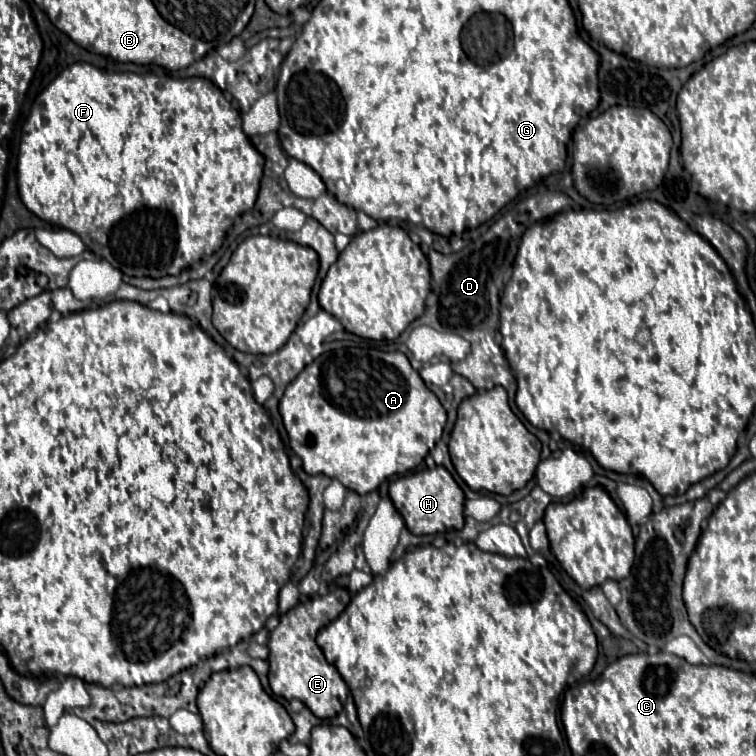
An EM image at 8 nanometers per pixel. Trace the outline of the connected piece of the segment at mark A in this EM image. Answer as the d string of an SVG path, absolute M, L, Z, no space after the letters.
M335 350L335 352L327 352L327 354L321 354L319 358L315 358L311 364L307 364L307 368L303 368L303 372L287 386L285 390L285 396L281 398L279 402L279 412L281 412L281 418L283 418L283 426L287 430L287 436L289 436L289 446L291 450L301 458L303 462L303 470L307 474L325 474L329 478L335 478L339 480L345 488L365 496L373 490L377 490L377 486L391 478L391 476L397 476L397 474L405 474L407 470L413 470L415 466L419 466L423 462L423 458L427 456L429 448L441 438L443 434L443 426L447 422L447 414L445 414L445 408L441 406L439 398L425 386L423 380L419 380L419 372L411 368L407 356L403 352L381 352L381 350Z

